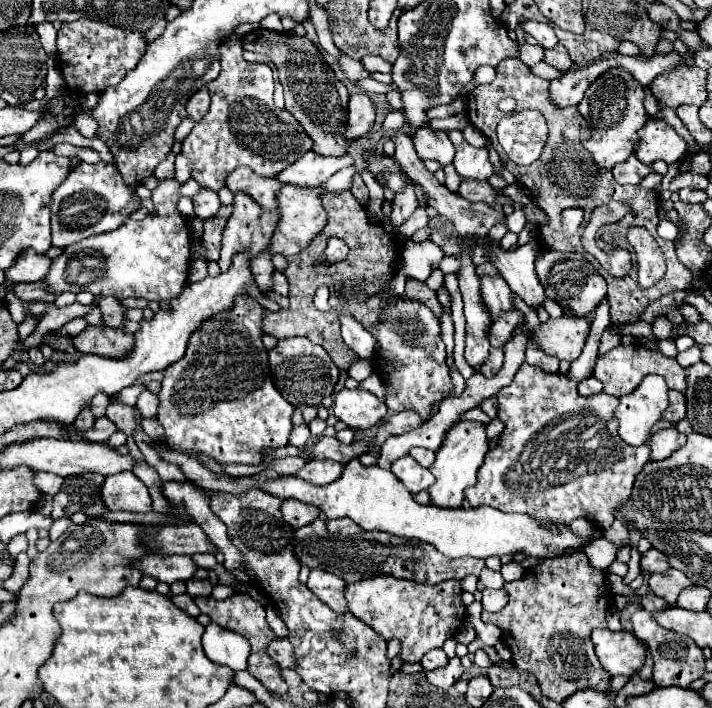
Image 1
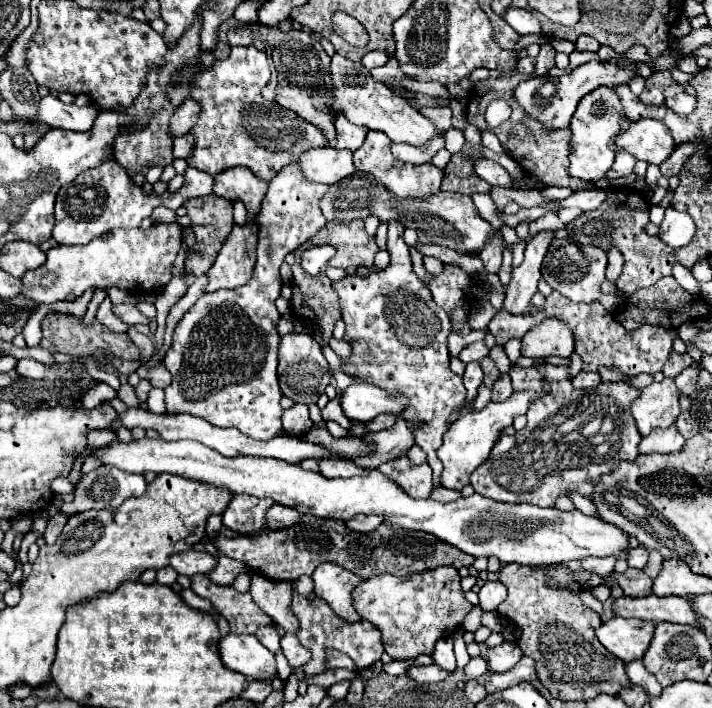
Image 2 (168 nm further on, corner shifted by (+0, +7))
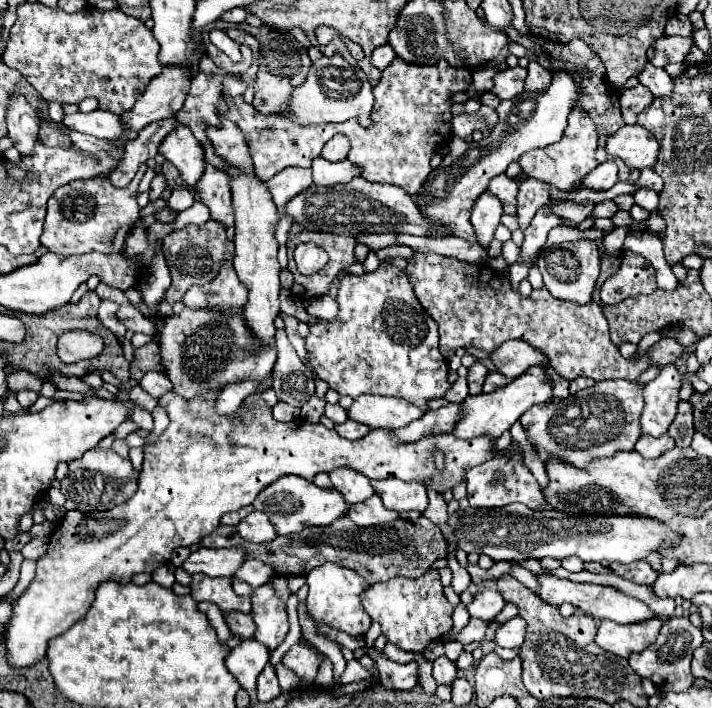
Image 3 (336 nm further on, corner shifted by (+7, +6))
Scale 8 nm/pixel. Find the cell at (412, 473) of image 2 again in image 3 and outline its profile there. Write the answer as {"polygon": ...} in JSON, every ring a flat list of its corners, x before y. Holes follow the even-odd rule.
{"polygon":[[383,479,383,481,371,481,375,493,383,499,387,509,393,509,397,513,401,511,419,511,423,513,427,507,427,491,421,487,421,483,403,483,397,479]]}

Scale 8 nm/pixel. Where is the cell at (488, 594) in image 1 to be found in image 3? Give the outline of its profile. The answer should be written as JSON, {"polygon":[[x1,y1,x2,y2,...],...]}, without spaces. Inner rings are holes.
{"polygon":[[489,587,481,589,479,595,473,599,473,603,467,605,471,617,479,617,483,621,493,621,501,613,503,607,505,607,505,601,499,595,499,591,489,589]]}

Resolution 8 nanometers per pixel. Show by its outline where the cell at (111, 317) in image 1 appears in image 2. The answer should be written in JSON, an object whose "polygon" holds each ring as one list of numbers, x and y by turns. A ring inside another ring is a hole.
{"polygon":[[116,304,116,306,112,306,112,312,114,312,122,322,126,322,126,324,130,324,130,326,134,326,134,324,148,324,148,322,150,322,144,314,140,314,140,312,136,310,134,304]]}

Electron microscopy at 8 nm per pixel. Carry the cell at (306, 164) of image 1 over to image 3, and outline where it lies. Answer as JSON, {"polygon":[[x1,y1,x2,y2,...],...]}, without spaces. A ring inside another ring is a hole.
{"polygon":[[317,157,313,161,313,181,317,185,337,185,337,183,349,183,353,177,361,175,361,167,353,165,349,159,329,163,323,157]]}

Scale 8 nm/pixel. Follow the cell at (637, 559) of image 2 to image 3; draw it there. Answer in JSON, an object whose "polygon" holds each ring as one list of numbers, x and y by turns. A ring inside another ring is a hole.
{"polygon":[[635,561,635,563,631,563,631,565,609,563,609,569,611,569,615,575,619,575,619,577,623,577,623,579,629,579,629,581,633,581,633,583,637,583,637,585,651,585,651,583,657,579,655,571,651,569,651,565,649,565,647,561]]}

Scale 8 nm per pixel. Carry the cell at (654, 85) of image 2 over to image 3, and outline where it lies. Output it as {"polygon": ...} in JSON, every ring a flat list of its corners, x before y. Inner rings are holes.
{"polygon":[[637,85,633,89,623,89,621,91,621,113,623,113,623,121,625,125,635,125,637,123,637,115,651,105,653,95,649,89,645,89,643,85]]}

